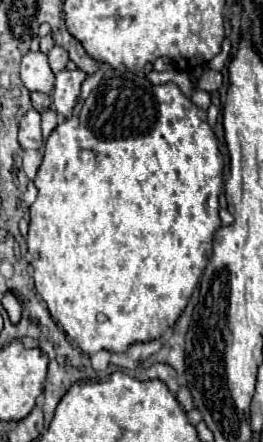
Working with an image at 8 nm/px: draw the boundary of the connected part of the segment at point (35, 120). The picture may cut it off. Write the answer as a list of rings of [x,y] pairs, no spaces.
[[[30,109],[22,121],[18,131],[20,147],[26,149],[42,149],[42,131],[40,131],[40,113],[36,109]]]

